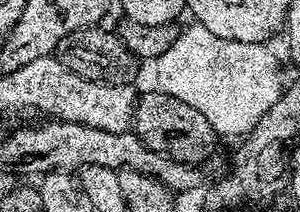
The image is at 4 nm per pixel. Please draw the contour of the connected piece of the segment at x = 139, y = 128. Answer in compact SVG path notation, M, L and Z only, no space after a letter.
M162 91L147 93L135 102L135 119L133 131L153 151L165 155L169 159L179 161L183 165L202 166L202 161L215 149L217 135L201 115L201 111L189 107L189 103L181 103L181 99L173 99L173 95Z

